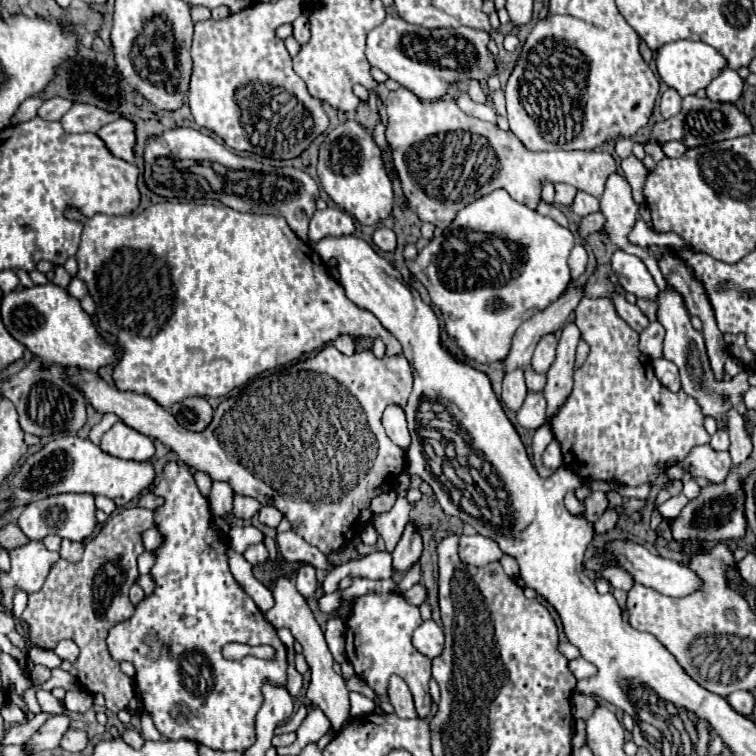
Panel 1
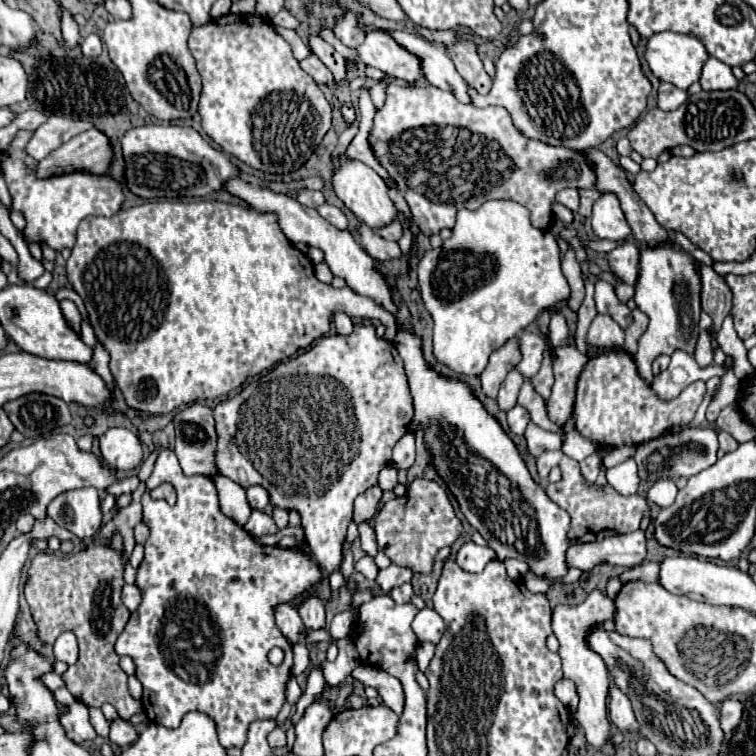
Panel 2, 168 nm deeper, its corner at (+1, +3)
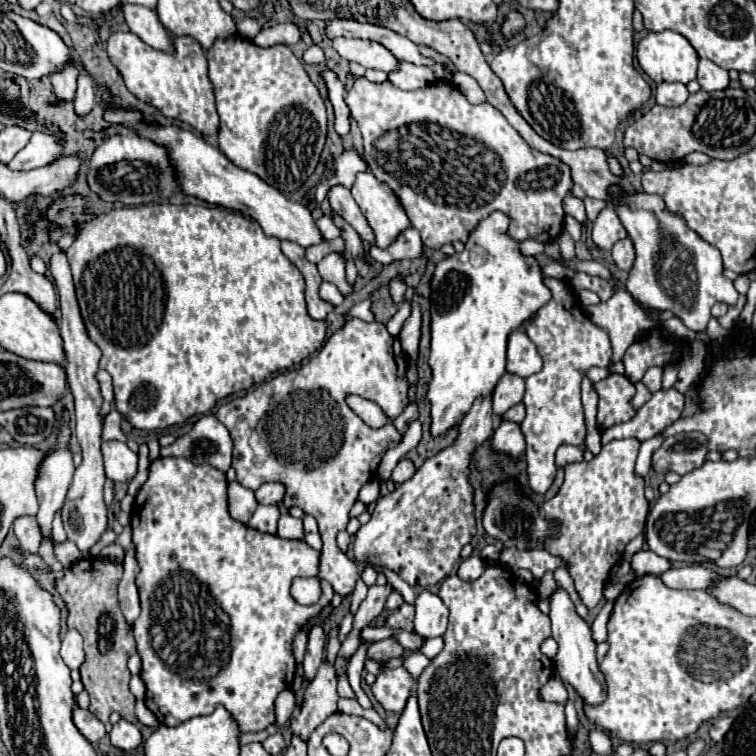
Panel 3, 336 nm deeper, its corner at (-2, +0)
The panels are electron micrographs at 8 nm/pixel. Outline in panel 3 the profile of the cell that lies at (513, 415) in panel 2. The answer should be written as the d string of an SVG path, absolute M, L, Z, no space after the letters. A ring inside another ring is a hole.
M502 421L502 425L492 435L492 447L502 453L510 453L512 457L518 457L524 453L526 441L524 433L518 423L514 421Z

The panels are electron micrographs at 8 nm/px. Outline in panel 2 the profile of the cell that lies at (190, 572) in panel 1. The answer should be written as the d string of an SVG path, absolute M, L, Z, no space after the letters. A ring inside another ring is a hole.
M165 448L161 450L157 462L155 462L155 468L151 472L151 476L147 478L145 482L145 494L143 494L143 522L149 526L149 538L145 542L145 556L143 556L143 562L139 564L137 568L137 576L135 576L135 586L141 590L143 594L143 602L141 606L137 608L137 612L131 614L123 634L117 638L117 644L115 644L115 652L119 656L131 656L135 666L137 666L137 678L139 682L143 684L143 708L145 708L145 714L157 722L157 724L163 724L167 728L177 728L181 718L187 714L187 712L205 712L209 714L215 724L217 724L217 732L219 732L219 742L225 746L225 748L231 748L231 746L237 746L241 748L247 740L247 730L249 730L249 724L255 722L255 720L269 720L269 718L275 718L285 702L285 684L291 676L291 664L293 664L293 652L291 652L291 644L287 642L287 638L281 634L281 630L277 628L275 624L275 608L279 604L287 604L291 600L295 600L297 596L301 596L303 592L315 588L323 578L325 574L321 572L321 568L317 566L317 562L313 560L313 556L305 550L299 550L299 548L281 548L281 546L265 546L261 542L257 542L247 530L243 530L243 526L235 524L231 518L227 518L221 510L219 510L219 502L217 502L217 490L215 490L215 484L209 476L185 476L181 466L179 466L179 460L175 456L173 450ZM163 482L169 482L175 486L177 490L177 504L175 506L169 506L165 502L155 502L149 492L153 488L157 488L159 484ZM279 646L283 652L285 652L285 660L279 664L279 666L273 666L269 660L267 660L267 654L271 648Z

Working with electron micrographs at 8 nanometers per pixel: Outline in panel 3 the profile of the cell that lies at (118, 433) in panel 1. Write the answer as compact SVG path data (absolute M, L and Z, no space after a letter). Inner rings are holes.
M102 441L104 471L114 483L130 481L136 475L138 455L122 441Z

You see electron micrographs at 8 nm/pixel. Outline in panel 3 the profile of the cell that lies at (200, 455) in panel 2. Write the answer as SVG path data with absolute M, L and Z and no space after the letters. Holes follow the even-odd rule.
M202 415L188 433L160 449L162 457L184 457L196 465L212 465L228 471L232 463L232 439L228 429L212 415Z

